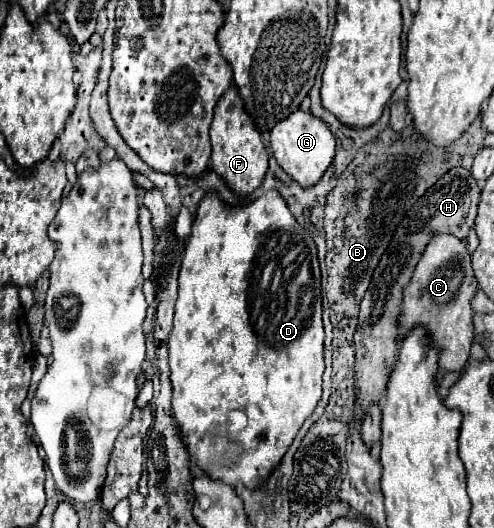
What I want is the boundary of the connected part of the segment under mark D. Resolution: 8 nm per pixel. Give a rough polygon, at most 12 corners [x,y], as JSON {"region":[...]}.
{"region":[[277,191],[197,207],[169,337],[195,477],[265,485],[325,371]]}

